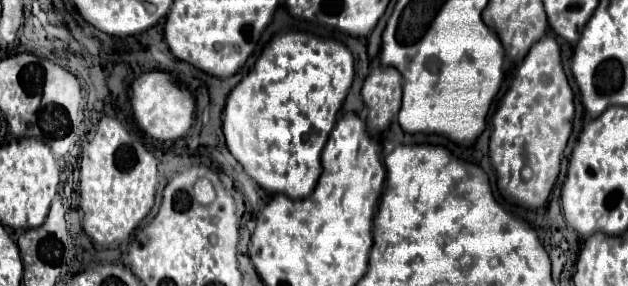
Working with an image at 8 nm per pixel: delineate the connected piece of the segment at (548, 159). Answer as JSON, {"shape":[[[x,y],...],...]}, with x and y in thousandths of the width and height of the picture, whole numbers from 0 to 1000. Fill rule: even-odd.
{"shape":[[[869,115],[834,199],[822,269],[799,339],[780,472],[780,556],[793,612],[796,675],[838,724],[866,724],[892,598],[892,556],[914,416],[914,325],[895,241],[892,157],[885,122]],[[847,598],[847,612],[844,612]]]}

